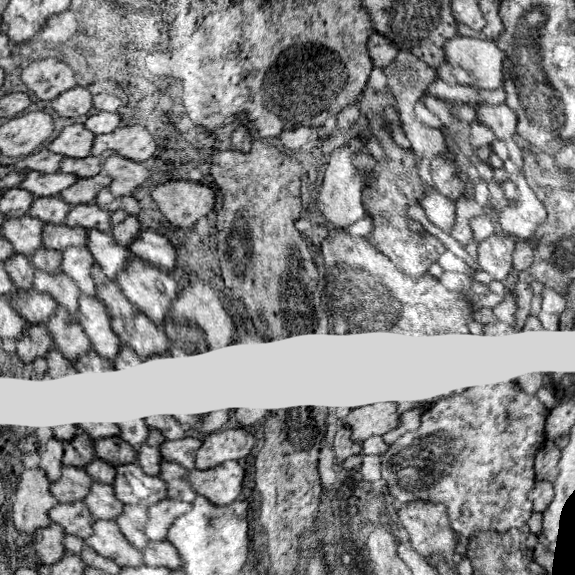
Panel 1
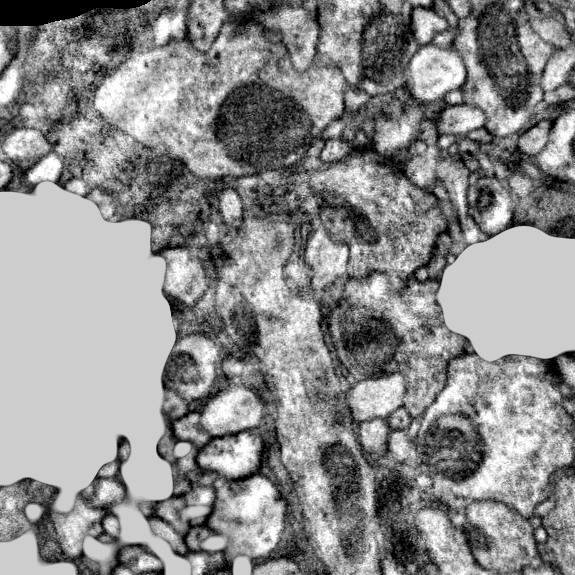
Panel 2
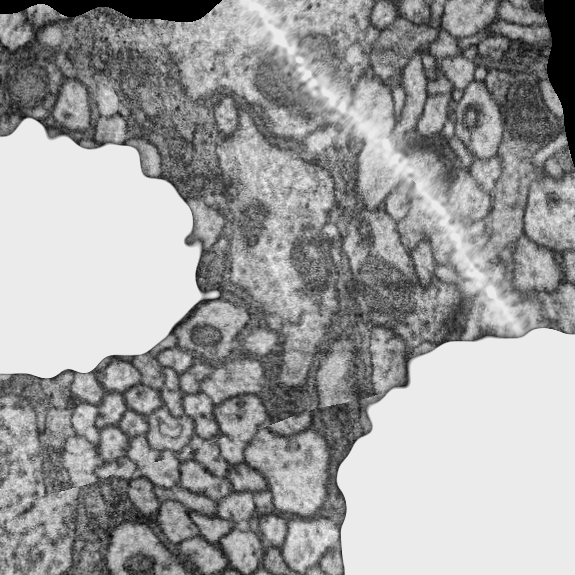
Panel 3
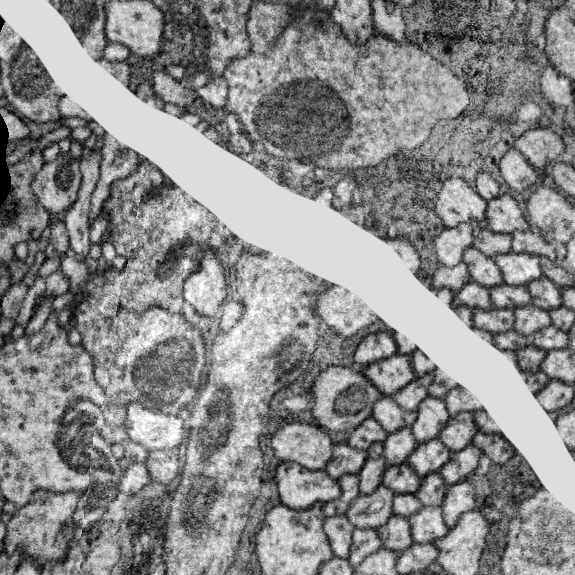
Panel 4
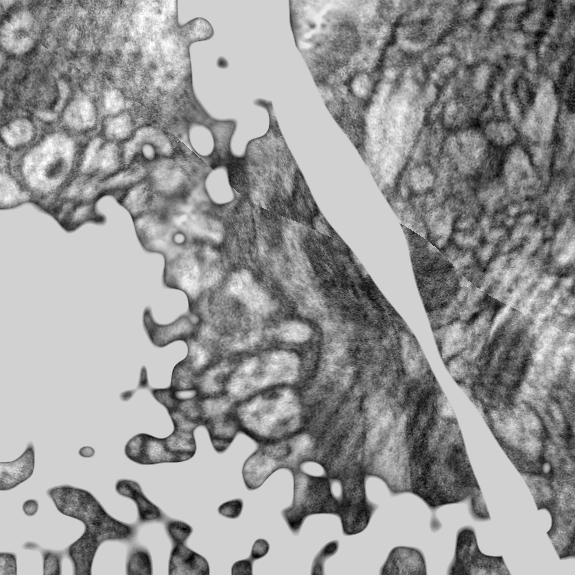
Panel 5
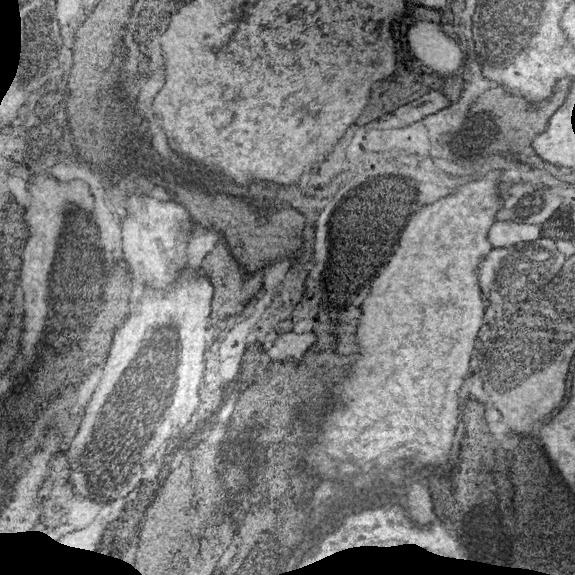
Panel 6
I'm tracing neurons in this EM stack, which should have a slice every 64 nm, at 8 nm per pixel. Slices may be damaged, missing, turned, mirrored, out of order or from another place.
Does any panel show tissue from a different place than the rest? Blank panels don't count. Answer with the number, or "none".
6

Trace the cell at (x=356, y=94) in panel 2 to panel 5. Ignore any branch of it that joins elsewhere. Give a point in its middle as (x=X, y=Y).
(x=405, y=0)

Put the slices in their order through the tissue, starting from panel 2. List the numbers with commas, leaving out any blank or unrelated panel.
2, 4, 1, 5, 3

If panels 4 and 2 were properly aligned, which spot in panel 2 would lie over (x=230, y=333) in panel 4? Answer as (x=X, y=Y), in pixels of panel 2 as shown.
(x=300, y=293)

